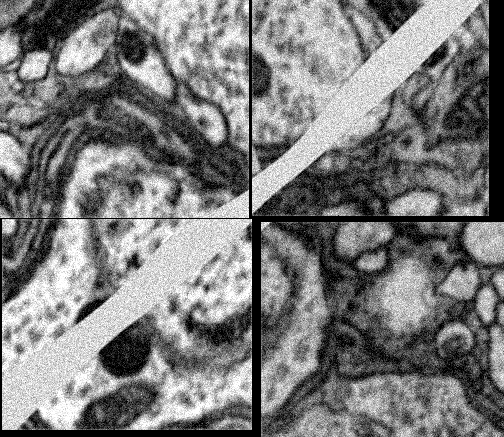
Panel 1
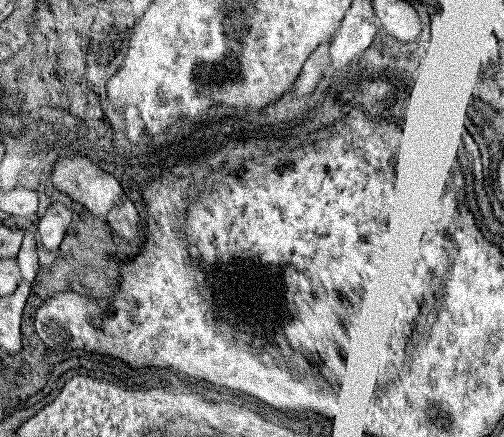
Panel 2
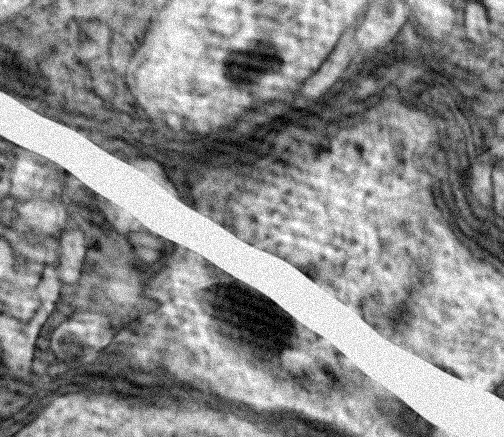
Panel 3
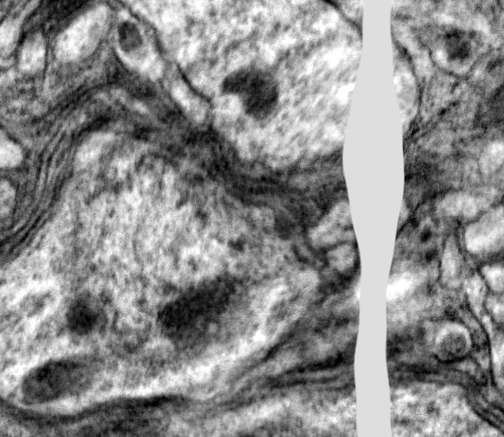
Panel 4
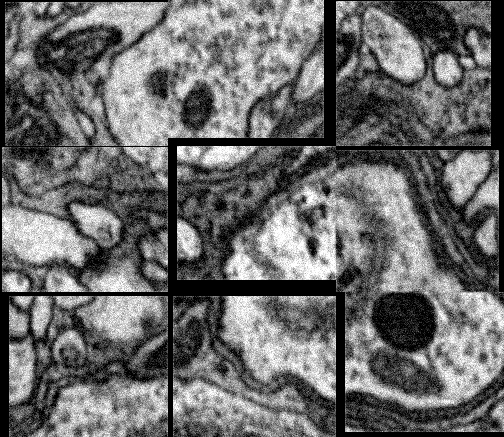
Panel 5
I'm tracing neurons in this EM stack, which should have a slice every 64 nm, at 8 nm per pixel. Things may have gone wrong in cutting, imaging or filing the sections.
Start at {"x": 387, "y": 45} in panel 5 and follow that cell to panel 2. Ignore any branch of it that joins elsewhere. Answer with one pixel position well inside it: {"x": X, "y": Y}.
{"x": 397, "y": 17}

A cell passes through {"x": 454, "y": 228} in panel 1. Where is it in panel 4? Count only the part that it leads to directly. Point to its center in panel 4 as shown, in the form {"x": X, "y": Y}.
{"x": 456, "y": 204}

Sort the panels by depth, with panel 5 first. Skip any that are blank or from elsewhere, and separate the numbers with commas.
5, 1, 4, 3, 2

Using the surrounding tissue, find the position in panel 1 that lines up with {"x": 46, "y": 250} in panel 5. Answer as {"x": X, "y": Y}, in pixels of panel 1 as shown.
{"x": 481, "y": 254}

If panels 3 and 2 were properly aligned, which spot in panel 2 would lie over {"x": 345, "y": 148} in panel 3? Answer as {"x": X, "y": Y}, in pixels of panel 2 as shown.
{"x": 310, "y": 169}

